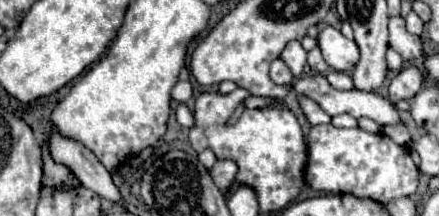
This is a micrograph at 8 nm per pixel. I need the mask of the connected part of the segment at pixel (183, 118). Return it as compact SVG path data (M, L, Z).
M179 104L176 109L177 121L184 127L191 128L195 124L195 120L191 110L185 104Z

